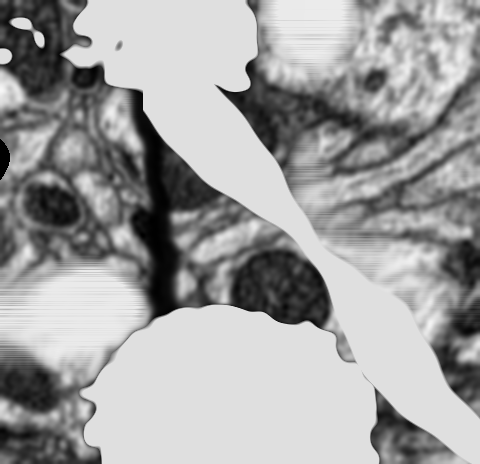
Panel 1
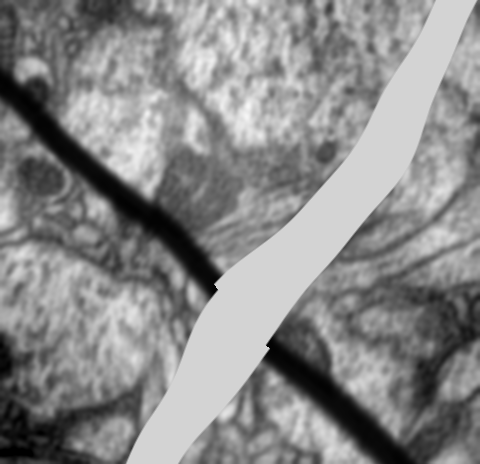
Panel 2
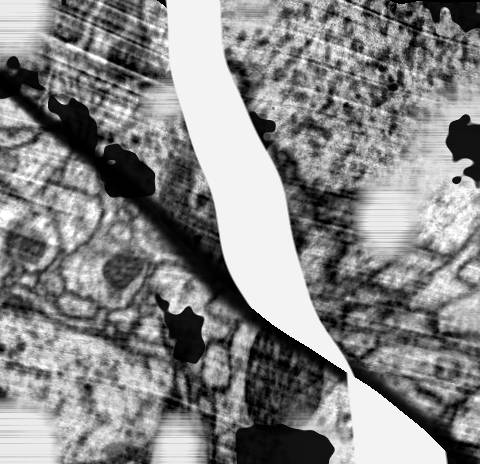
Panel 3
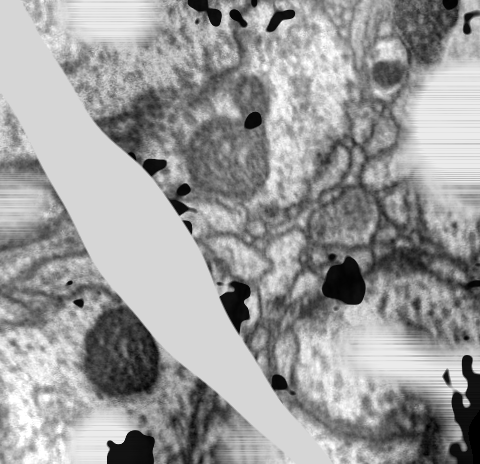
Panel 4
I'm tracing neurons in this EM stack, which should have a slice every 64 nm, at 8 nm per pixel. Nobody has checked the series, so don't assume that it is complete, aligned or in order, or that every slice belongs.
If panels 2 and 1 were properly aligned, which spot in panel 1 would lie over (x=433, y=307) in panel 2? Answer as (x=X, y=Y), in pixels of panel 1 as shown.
(x=459, y=202)

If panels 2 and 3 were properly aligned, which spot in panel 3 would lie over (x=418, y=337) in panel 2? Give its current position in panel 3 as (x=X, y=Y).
(x=430, y=382)

